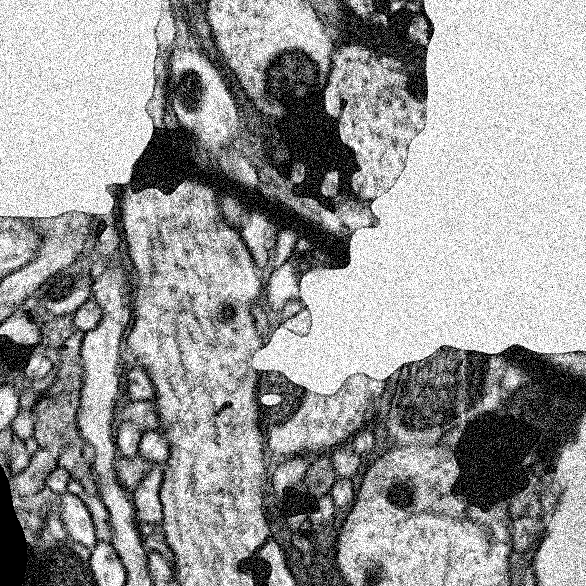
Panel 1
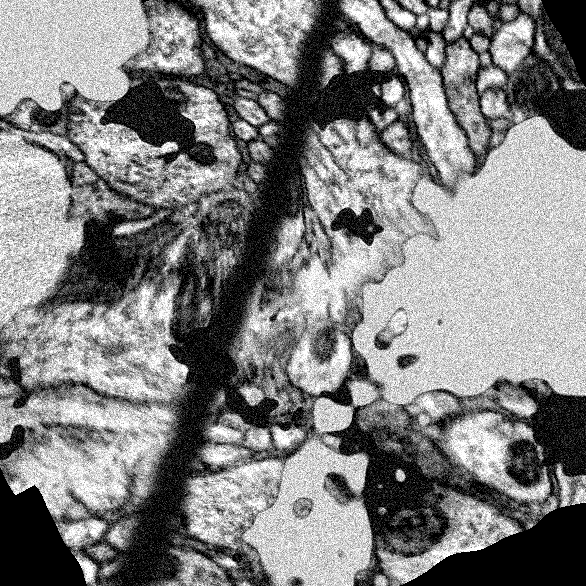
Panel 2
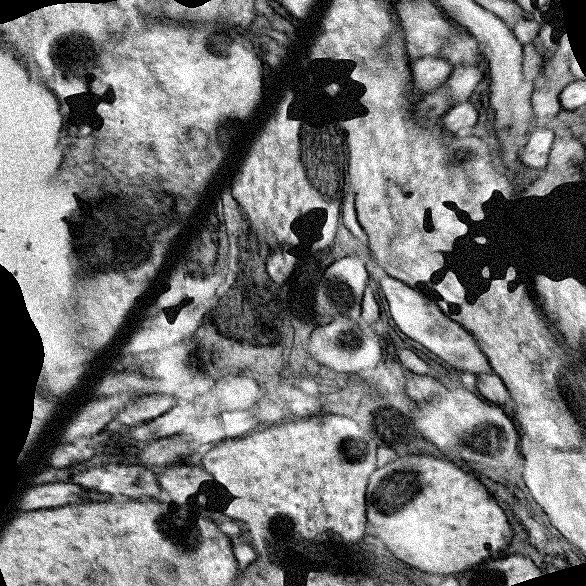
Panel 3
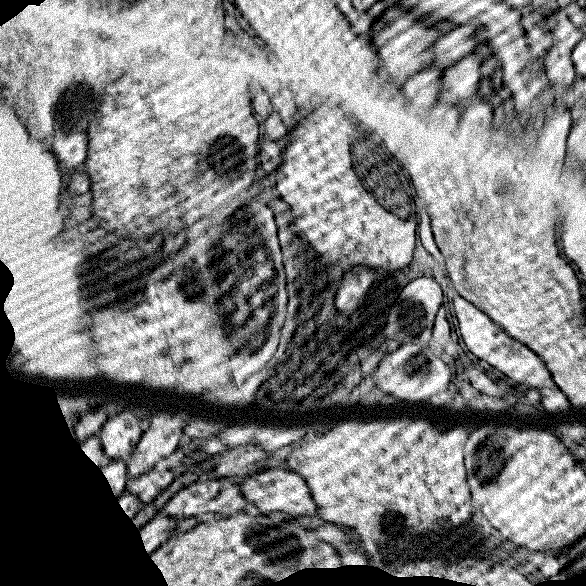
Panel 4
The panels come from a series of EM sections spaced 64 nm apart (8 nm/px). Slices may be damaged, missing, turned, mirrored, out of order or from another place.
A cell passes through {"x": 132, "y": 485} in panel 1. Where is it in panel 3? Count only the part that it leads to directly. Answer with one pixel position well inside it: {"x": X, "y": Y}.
{"x": 463, "y": 54}

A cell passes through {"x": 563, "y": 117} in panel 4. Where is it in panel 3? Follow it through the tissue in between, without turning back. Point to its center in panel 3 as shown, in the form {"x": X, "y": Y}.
{"x": 535, "y": 153}

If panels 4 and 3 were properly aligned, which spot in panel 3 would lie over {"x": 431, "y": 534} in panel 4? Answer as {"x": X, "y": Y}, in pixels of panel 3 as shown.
{"x": 318, "y": 544}

